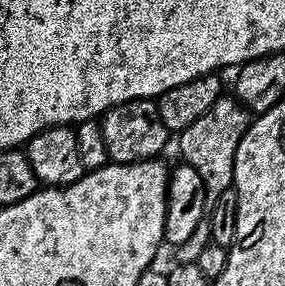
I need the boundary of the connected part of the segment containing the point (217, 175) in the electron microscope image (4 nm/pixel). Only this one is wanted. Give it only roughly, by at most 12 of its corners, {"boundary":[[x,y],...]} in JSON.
{"boundary":[[224,94],[178,133],[208,201],[235,182],[253,119]]}

